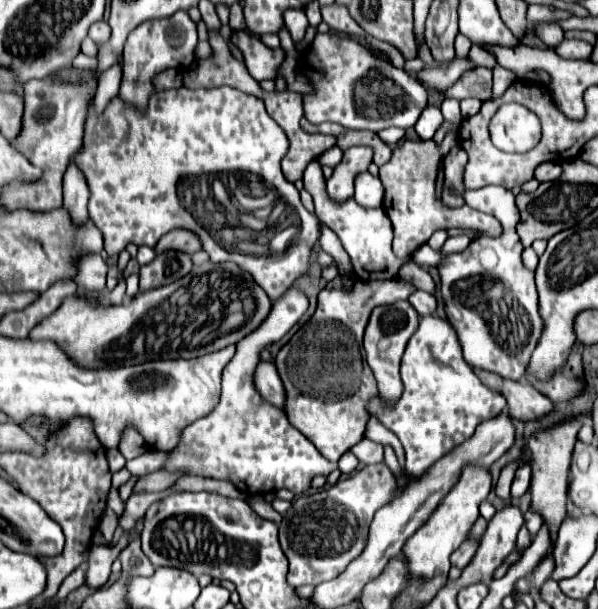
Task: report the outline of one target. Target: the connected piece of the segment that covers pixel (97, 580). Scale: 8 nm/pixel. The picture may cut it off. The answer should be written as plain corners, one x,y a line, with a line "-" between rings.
123,532
117,546
93,544
89,566
87,566
87,572
85,572
85,586
89,590
99,590
99,588
103,588
107,584
109,574
111,574
111,564
119,556
119,552
125,548
127,542
129,542
129,534

